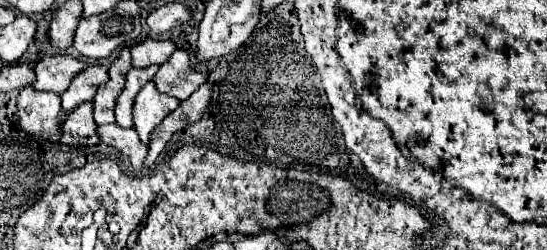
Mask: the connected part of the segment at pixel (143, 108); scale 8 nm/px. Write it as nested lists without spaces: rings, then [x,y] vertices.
[[[153,82],[145,84],[133,102],[133,128],[139,134],[139,140],[147,144],[149,134],[155,130],[155,126],[171,114],[179,106],[179,100],[169,98],[167,94],[157,94],[157,88]]]

